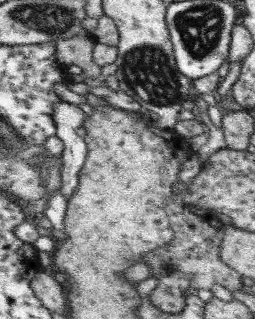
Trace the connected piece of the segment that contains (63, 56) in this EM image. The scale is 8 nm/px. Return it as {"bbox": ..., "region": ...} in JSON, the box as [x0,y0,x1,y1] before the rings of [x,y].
{"bbox":[56,35,100,77],"region":[[[91,35],[74,36],[68,39],[59,39],[56,43],[56,55],[65,65],[77,65],[88,77],[100,74],[100,65],[93,58],[96,41]]]}

